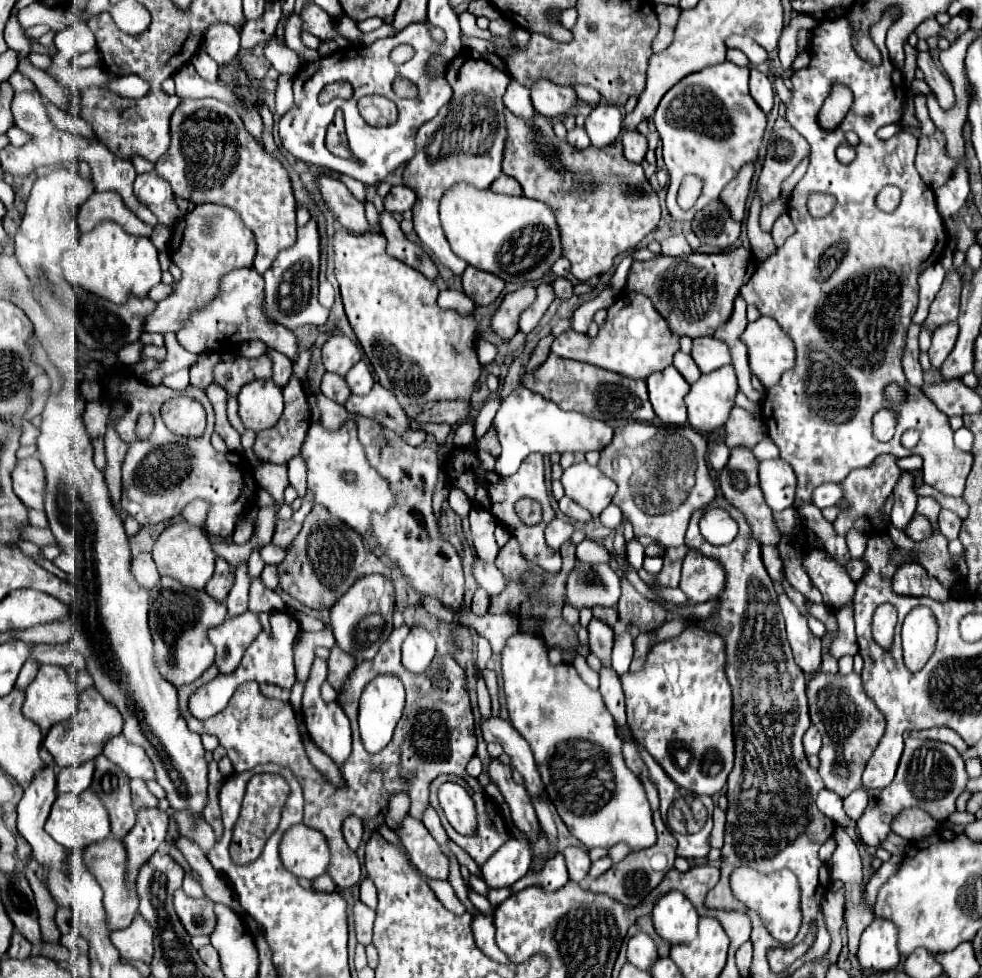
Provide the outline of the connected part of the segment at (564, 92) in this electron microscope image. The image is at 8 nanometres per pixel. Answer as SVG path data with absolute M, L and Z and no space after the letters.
M539 79L531 87L531 103L537 113L553 119L565 115L577 103L577 95L573 87L561 87L547 83L547 79Z

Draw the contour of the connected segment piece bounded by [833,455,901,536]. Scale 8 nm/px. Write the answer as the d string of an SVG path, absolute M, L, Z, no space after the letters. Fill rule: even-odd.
M879 455L869 467L853 469L853 471L847 475L847 479L841 483L843 489L845 489L845 497L847 497L847 501L849 501L849 507L847 507L847 511L843 511L843 513L833 521L835 533L845 536L847 529L851 529L851 527L865 531L865 533L870 536L883 533L889 523L881 521L879 511L881 511L885 499L889 497L889 493L893 491L893 487L897 485L899 477L901 477L901 469L899 469L899 465L897 465L897 457L893 457L893 455Z

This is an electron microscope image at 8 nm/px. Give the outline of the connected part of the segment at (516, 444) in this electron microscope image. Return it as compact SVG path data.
M517 387L501 403L501 407L493 419L493 425L499 433L499 441L501 441L501 449L503 449L497 459L497 465L495 465L495 471L501 477L513 475L529 453L537 451L543 455L551 455L553 451L557 451L557 453L601 451L613 439L613 429L605 421L589 419L587 415L581 415L579 411L563 411L553 401L543 399L541 395L535 395L533 391L529 391L525 387Z

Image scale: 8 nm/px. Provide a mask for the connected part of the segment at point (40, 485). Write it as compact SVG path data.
M27 457L17 461L17 467L11 473L13 491L29 509L43 511L45 501L45 471L37 457Z

